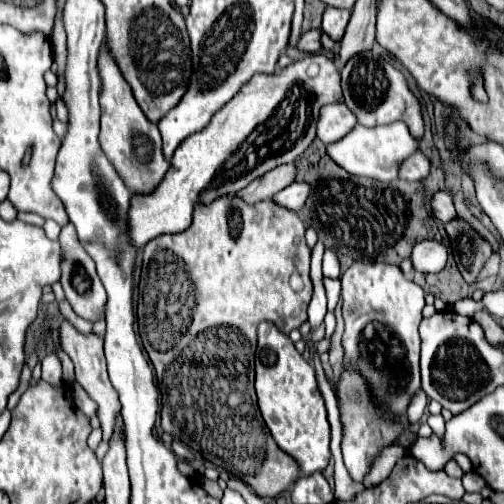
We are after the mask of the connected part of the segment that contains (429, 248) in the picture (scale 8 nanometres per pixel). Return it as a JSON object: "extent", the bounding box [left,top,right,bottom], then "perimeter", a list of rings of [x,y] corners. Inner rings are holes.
{"extent":[411,241,447,273],"perimeter":[[[421,241],[417,247],[413,247],[411,255],[413,267],[421,273],[439,273],[447,265],[447,249],[439,241]]]}

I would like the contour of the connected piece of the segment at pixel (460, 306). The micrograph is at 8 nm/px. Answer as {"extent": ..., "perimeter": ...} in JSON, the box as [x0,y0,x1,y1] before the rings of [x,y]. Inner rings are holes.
{"extent":[453,297,483,317],"perimeter":[[[467,297],[467,299],[457,301],[457,303],[453,305],[453,309],[455,309],[455,313],[459,313],[459,315],[473,317],[477,311],[481,311],[481,309],[483,309],[483,303],[475,303],[471,297]]]}

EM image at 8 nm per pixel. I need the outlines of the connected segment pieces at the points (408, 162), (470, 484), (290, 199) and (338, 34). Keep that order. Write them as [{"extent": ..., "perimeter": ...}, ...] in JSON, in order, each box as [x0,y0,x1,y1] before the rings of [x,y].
[{"extent":[401,153,431,181],"perimeter":[[[413,153],[411,159],[405,159],[405,163],[401,163],[401,179],[407,179],[407,181],[423,181],[427,179],[431,171],[431,161],[421,153]]]},{"extent":[463,471,493,497],"perimeter":[[[469,471],[463,475],[463,487],[465,491],[475,491],[475,493],[481,493],[483,497],[489,497],[493,493],[485,483],[485,479],[481,479],[481,475],[477,475],[475,471]]]},{"extent":[273,183,313,213],"perimeter":[[[291,183],[291,187],[285,187],[285,191],[281,191],[277,197],[273,197],[273,201],[299,213],[305,207],[305,201],[311,195],[311,191],[313,191],[313,187],[309,183]]]},{"extent":[323,7,351,39],"perimeter":[[[325,7],[323,13],[323,31],[331,37],[331,39],[341,39],[345,33],[345,27],[349,23],[351,11],[347,9],[335,9],[335,7]]]}]

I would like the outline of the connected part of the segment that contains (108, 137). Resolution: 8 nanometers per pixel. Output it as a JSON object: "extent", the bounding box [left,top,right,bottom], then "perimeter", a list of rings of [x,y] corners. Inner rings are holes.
{"extent":[97,43,169,193],"perimeter":[[[103,43],[97,59],[97,71],[101,77],[101,91],[99,91],[99,101],[101,101],[101,133],[99,133],[99,143],[107,159],[113,163],[117,169],[119,177],[123,177],[125,185],[133,193],[149,193],[157,187],[157,183],[163,179],[169,161],[161,155],[161,135],[157,131],[157,125],[151,123],[141,107],[137,105],[133,91],[129,83],[125,83],[121,69],[117,61],[113,59],[113,53],[109,47]]]}

